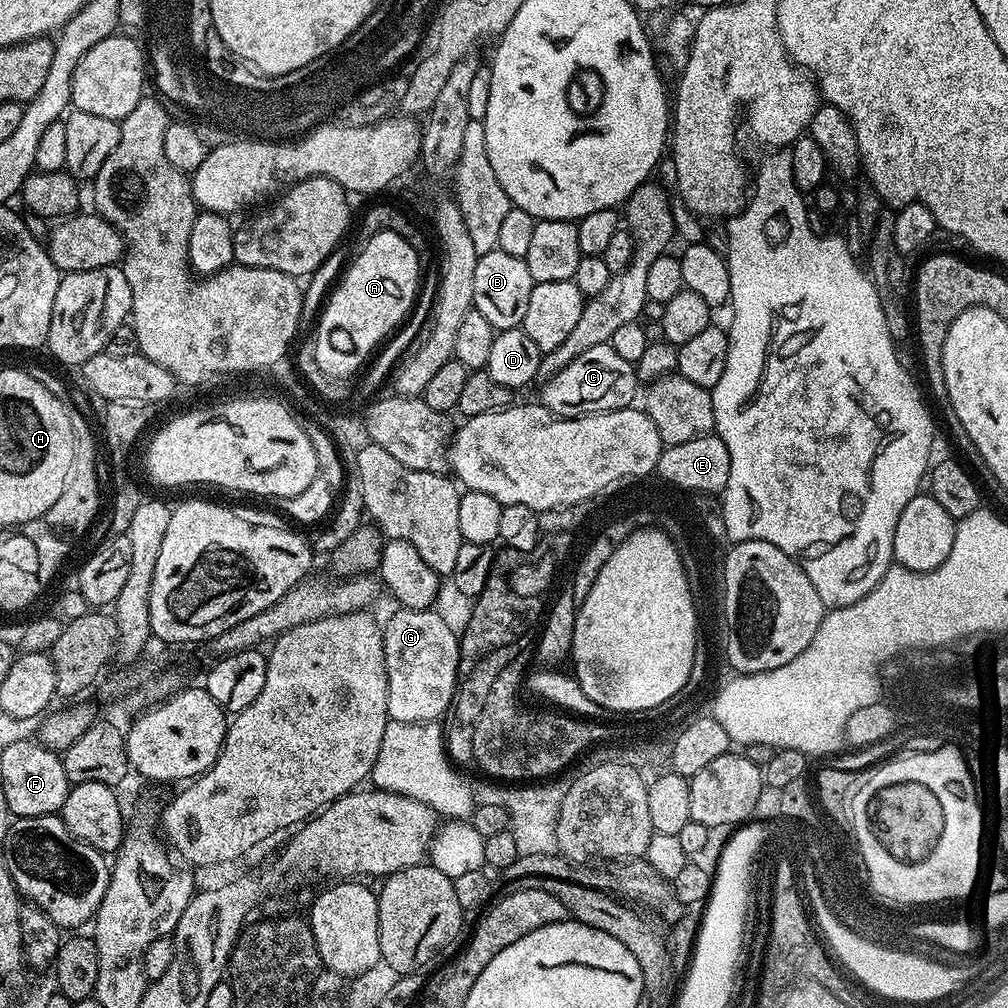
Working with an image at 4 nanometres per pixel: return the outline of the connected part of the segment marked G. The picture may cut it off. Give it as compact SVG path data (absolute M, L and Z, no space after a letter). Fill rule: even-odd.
M400 608L389 618L383 621L382 631L384 634L384 661L386 662L386 678L388 679L388 719L398 722L426 722L427 720L439 721L448 711L452 696L456 692L456 675L459 670L459 646L458 632L452 629L436 610L426 608Z

